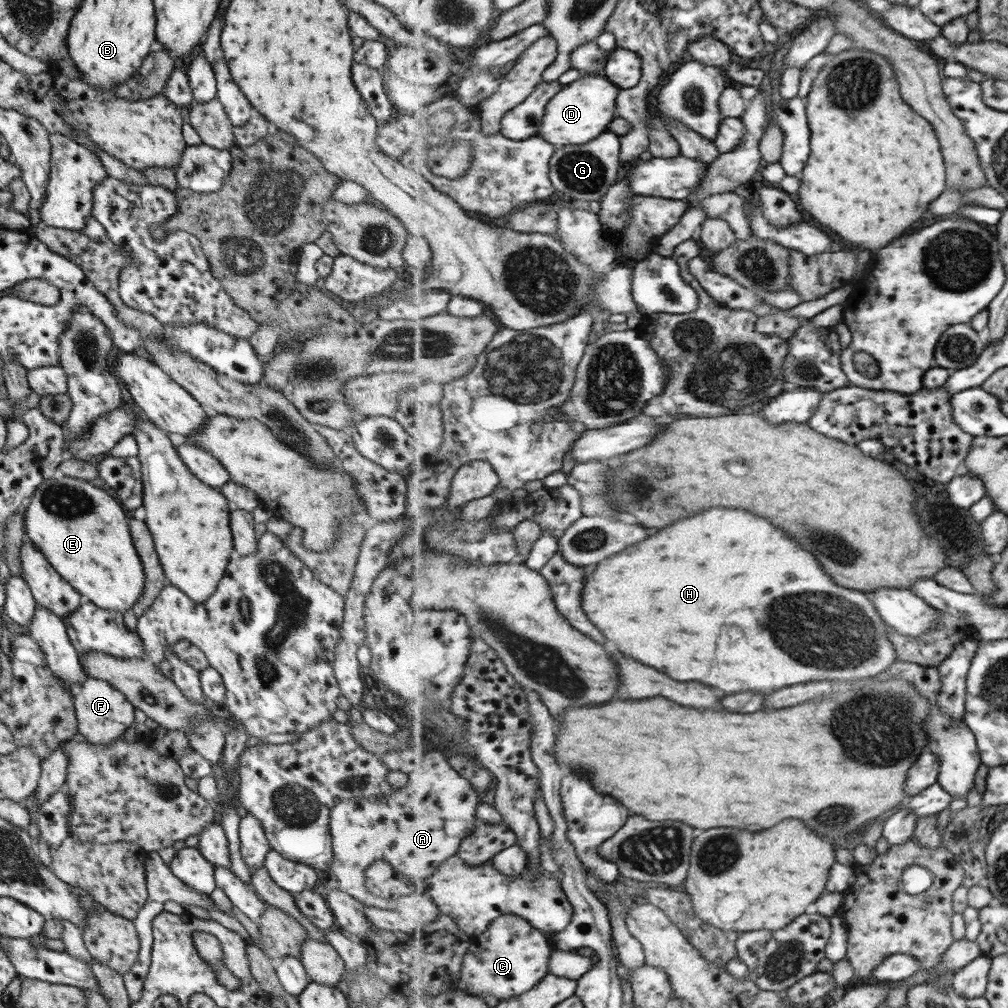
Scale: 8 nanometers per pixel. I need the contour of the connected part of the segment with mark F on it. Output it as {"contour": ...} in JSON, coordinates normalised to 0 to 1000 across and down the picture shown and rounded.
{"contour":[[[86,673],[71,691],[77,727],[90,739],[107,739],[116,735],[125,722],[132,720],[133,700],[107,677]]]}

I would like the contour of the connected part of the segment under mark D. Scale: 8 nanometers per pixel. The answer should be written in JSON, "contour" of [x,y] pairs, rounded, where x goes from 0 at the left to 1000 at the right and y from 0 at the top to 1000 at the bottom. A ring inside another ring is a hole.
{"contour":[[[581,73],[576,79],[561,84],[543,103],[535,133],[553,147],[559,144],[579,144],[590,140],[612,117],[612,96],[617,88],[592,73]]]}

